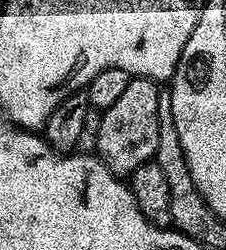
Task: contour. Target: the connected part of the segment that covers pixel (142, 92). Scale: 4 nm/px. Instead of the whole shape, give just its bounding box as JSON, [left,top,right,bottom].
[96,76,160,175]

